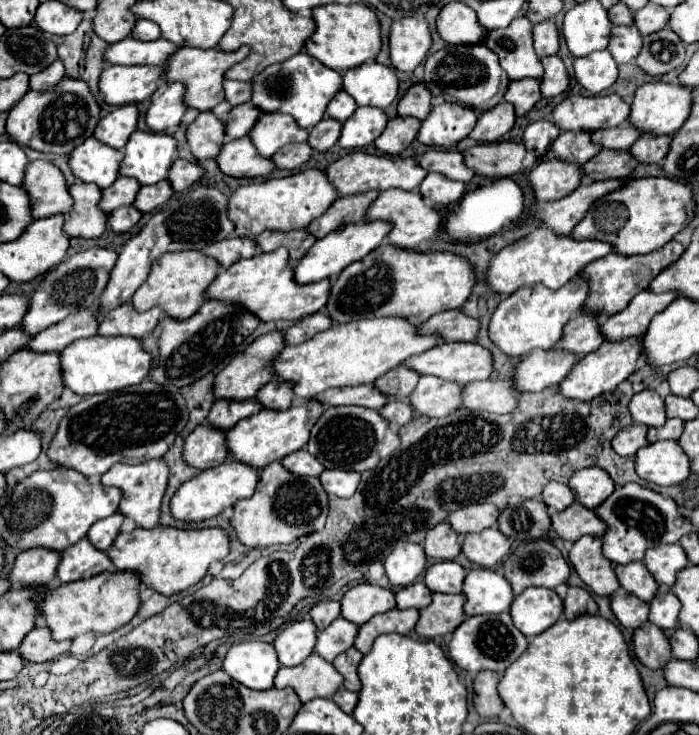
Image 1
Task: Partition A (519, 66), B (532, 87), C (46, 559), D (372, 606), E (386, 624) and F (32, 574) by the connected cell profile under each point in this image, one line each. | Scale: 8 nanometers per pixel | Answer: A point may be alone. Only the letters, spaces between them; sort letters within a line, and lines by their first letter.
A
B
C F
D
E

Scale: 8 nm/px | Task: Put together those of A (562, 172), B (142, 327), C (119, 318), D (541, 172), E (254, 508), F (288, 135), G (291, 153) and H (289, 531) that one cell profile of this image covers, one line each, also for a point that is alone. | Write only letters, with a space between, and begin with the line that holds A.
A D
B C
E H
F
G

